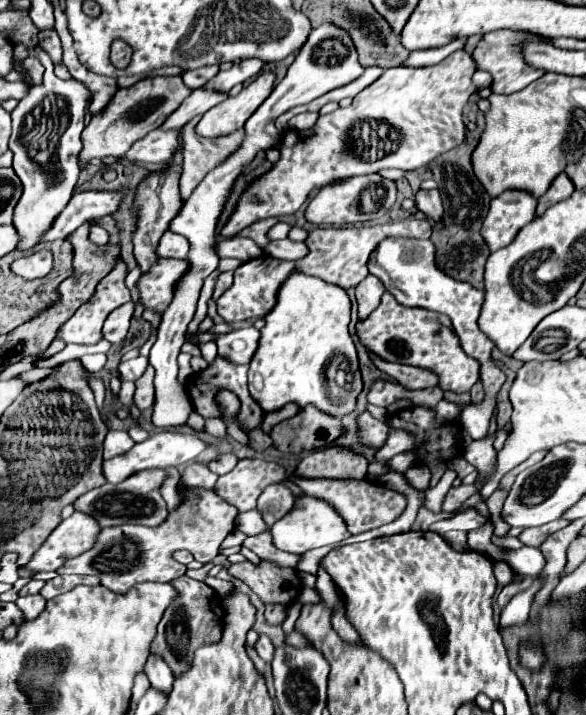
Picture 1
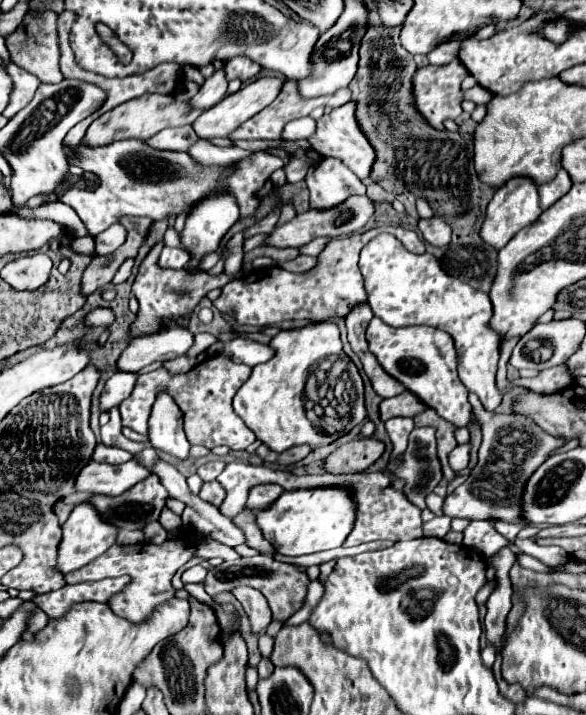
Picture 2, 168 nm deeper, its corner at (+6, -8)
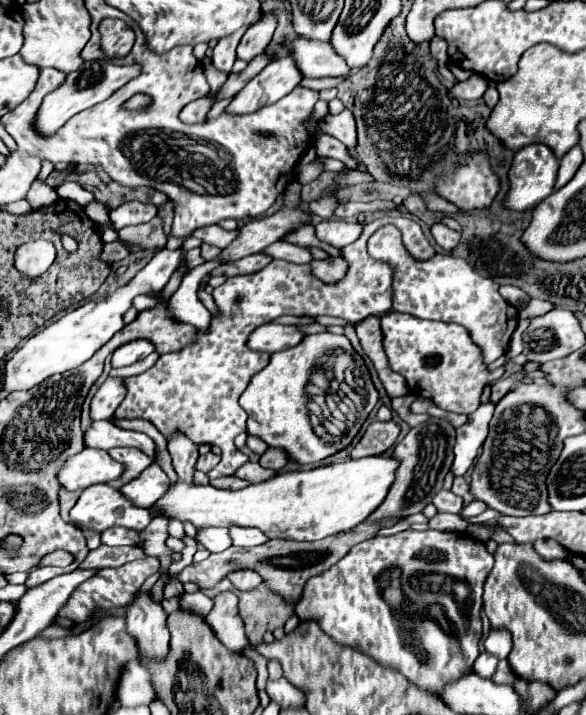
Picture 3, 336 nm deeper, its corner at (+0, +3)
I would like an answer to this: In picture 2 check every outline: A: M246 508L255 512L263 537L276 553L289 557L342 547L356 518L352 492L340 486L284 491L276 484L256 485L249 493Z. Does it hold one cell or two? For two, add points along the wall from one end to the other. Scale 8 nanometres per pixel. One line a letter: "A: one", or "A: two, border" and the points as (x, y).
A: two, border (284, 491), (270, 506), (255, 512)

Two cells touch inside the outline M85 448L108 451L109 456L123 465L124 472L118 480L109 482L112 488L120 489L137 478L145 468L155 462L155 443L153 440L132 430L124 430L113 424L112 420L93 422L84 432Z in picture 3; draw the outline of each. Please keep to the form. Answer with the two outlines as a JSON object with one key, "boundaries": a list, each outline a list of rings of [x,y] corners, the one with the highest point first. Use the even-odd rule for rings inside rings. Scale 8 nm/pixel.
{"boundaries":[[[[99,420],[93,422],[91,427],[84,432],[83,442],[85,448],[96,448],[109,451],[115,447],[139,448],[152,459],[155,457],[155,443],[153,440],[132,430],[124,430],[113,424],[112,420]]],[[[115,447],[108,451],[109,456],[123,465],[124,472],[118,480],[109,482],[112,488],[120,489],[124,484],[128,484],[137,478],[145,468],[154,464],[155,460],[133,447]]]]}

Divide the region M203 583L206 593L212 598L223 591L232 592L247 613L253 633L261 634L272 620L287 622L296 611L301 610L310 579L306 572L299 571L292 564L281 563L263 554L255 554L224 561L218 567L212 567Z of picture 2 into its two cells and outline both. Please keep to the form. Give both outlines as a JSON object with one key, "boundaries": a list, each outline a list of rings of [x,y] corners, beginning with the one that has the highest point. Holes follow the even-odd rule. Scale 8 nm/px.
{"boundaries":[[[[255,554],[250,557],[224,561],[218,567],[212,567],[208,570],[203,583],[206,593],[212,598],[218,593],[232,592],[234,588],[241,586],[256,589],[267,599],[273,620],[287,622],[296,611],[301,610],[301,607],[304,606],[310,579],[306,572],[299,571],[292,564],[281,563],[281,561],[263,554]]],[[[246,586],[234,588],[232,594],[247,613],[253,633],[263,633],[273,620],[272,611],[264,595],[260,591]]]]}

